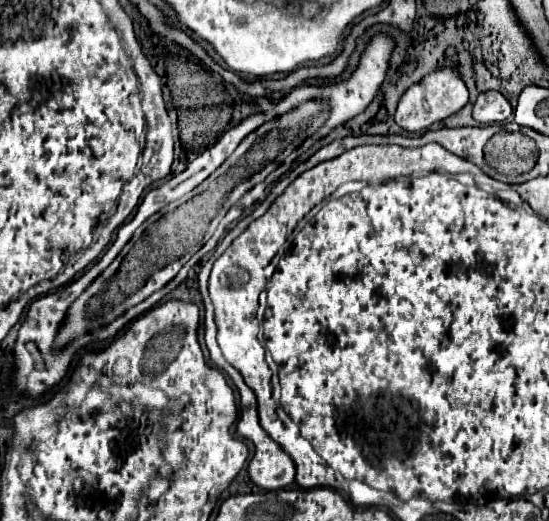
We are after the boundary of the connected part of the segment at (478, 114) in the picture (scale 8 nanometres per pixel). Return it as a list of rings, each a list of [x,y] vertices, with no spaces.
[[[484,91],[478,95],[472,117],[478,123],[500,123],[512,113],[508,99],[500,91]]]

